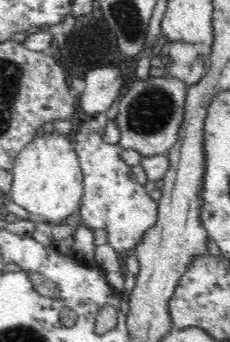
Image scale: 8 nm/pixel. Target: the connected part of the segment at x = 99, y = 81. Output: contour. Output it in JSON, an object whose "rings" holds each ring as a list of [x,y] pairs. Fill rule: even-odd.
{"rings":[[[100,66],[86,72],[86,87],[81,94],[81,107],[88,116],[106,112],[124,88],[122,74],[116,66]]]}

